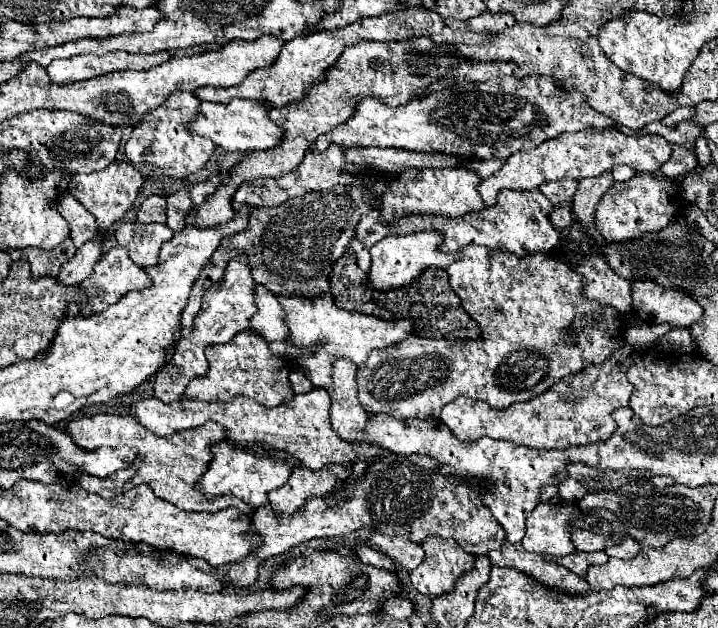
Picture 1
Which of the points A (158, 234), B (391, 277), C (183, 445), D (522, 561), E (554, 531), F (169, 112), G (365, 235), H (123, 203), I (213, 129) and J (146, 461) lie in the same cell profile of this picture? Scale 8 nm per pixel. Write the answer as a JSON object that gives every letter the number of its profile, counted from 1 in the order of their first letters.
{"A":1,"B":2,"C":3,"D":4,"E":5,"F":6,"G":7,"H":8,"I":9,"J":3}

